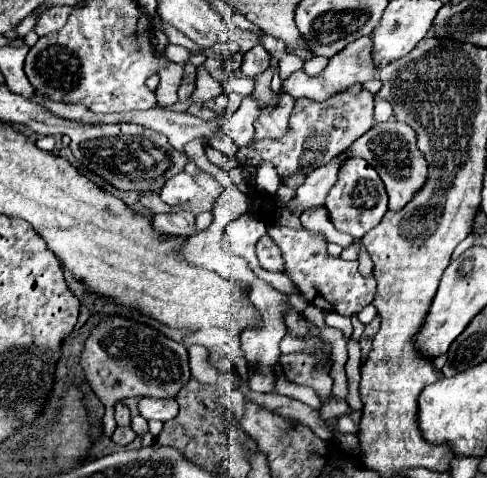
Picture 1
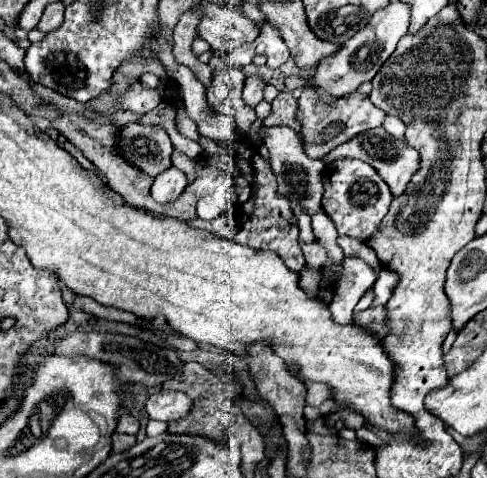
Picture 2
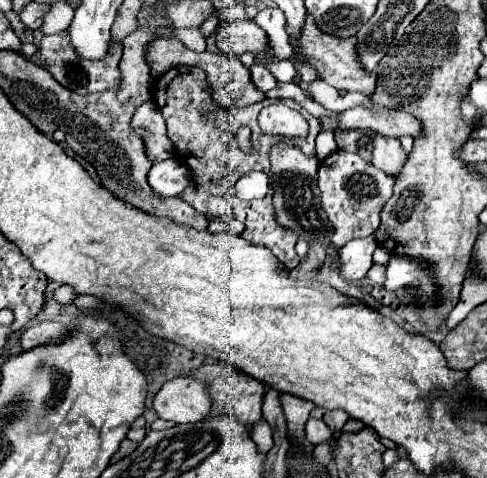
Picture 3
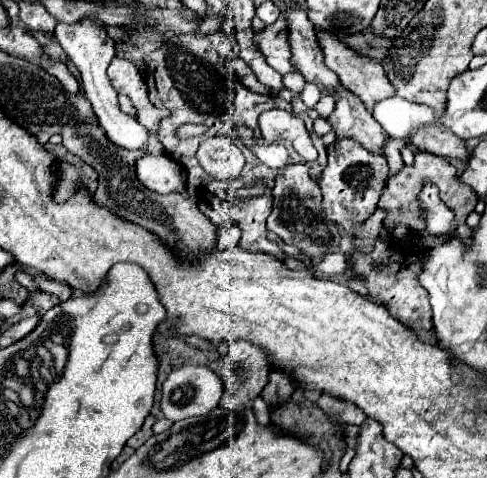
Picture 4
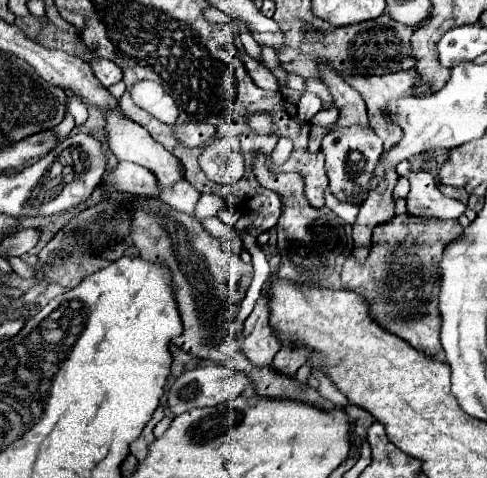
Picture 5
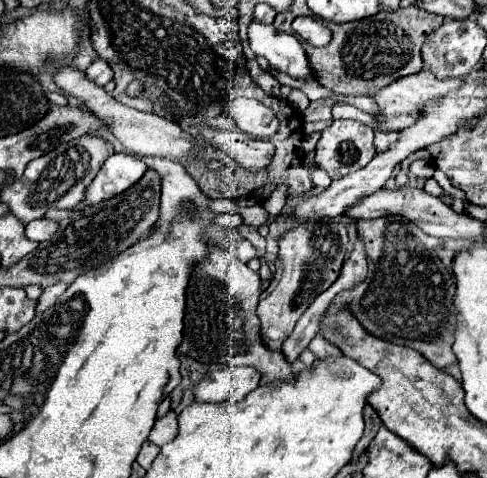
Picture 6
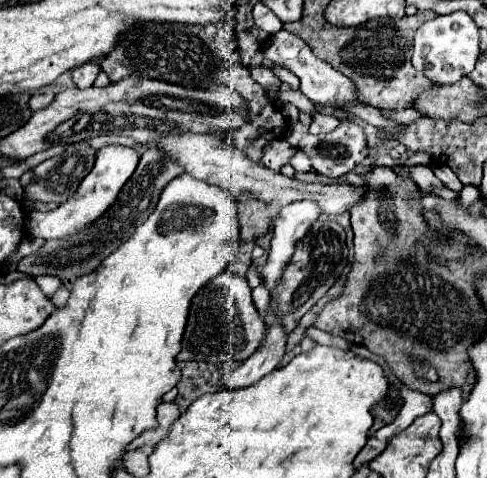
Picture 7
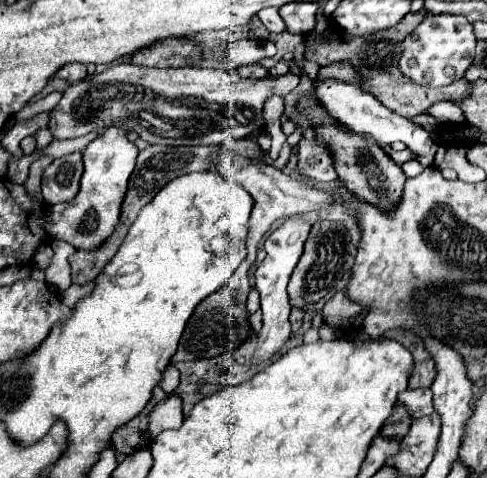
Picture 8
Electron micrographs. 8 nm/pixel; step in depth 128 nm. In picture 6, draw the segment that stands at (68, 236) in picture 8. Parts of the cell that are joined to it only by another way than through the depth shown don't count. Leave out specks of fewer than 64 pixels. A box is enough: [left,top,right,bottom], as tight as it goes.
[26,154,146,242]

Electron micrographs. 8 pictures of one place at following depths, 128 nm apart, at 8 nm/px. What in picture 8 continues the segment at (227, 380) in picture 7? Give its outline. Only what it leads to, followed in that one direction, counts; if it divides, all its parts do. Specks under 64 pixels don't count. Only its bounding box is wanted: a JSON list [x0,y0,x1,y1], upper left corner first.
[254,218,310,364]

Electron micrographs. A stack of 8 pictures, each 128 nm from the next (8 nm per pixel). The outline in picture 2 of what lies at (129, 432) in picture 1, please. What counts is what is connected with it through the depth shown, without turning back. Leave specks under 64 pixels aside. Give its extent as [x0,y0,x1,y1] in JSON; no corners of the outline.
[112,432,136,452]

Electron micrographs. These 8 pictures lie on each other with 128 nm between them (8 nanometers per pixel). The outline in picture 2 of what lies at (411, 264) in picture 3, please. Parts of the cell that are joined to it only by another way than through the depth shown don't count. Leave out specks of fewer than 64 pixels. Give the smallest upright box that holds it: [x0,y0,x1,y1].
[372,268,396,306]

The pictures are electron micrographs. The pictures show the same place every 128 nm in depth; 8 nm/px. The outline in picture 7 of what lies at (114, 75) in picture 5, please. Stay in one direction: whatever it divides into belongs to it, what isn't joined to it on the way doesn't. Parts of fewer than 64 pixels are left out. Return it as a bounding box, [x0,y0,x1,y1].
[72,62,100,88]

